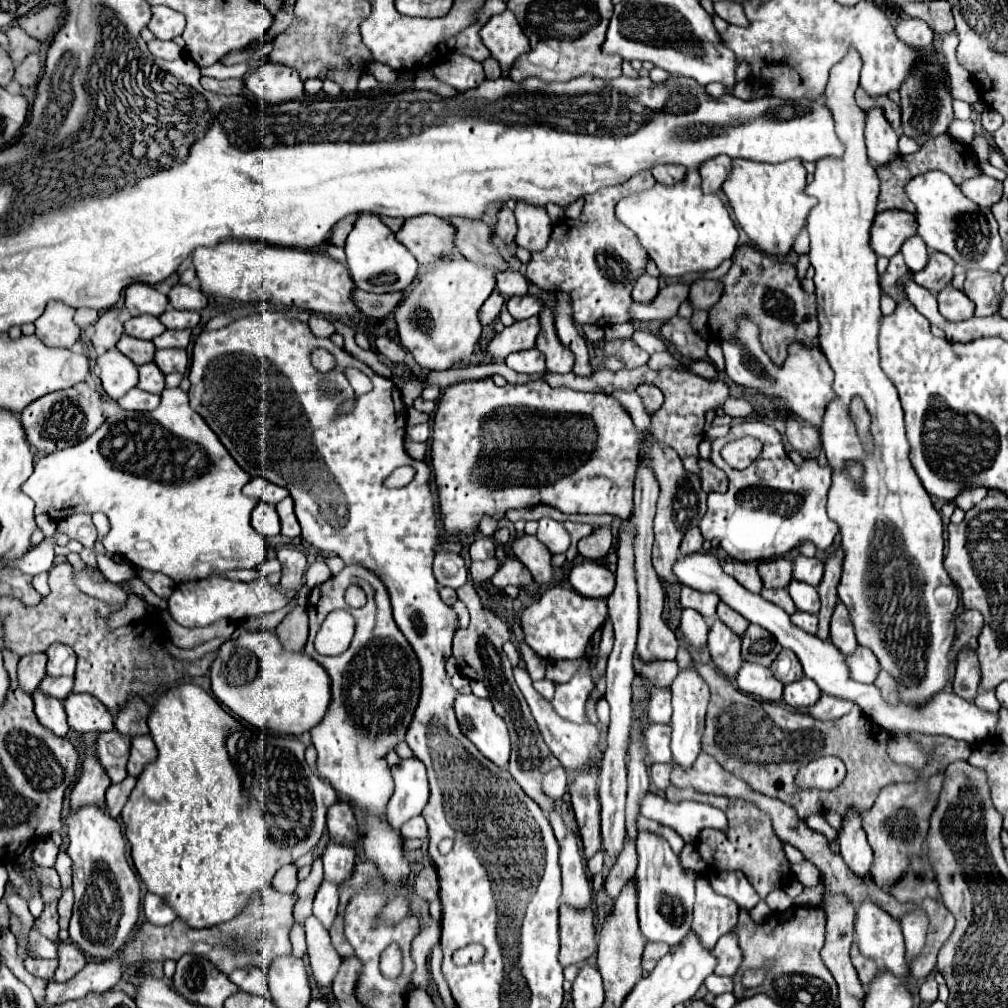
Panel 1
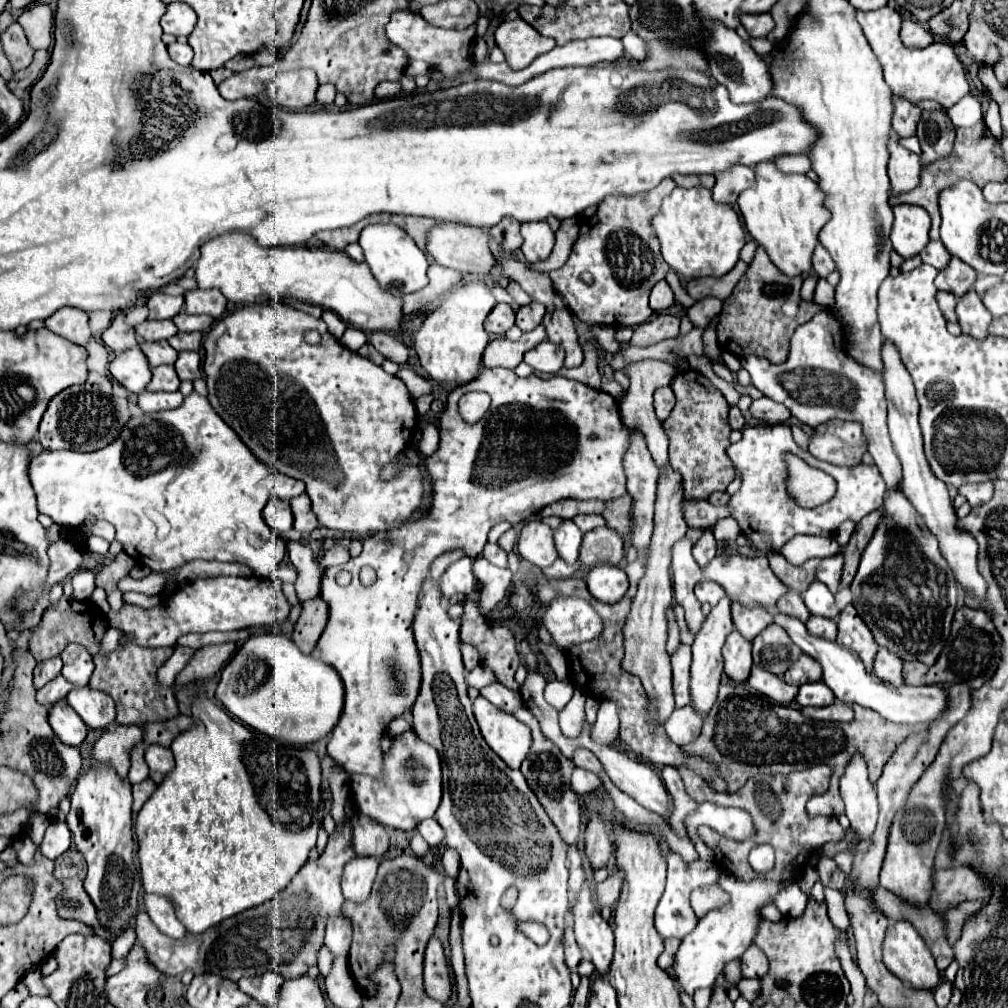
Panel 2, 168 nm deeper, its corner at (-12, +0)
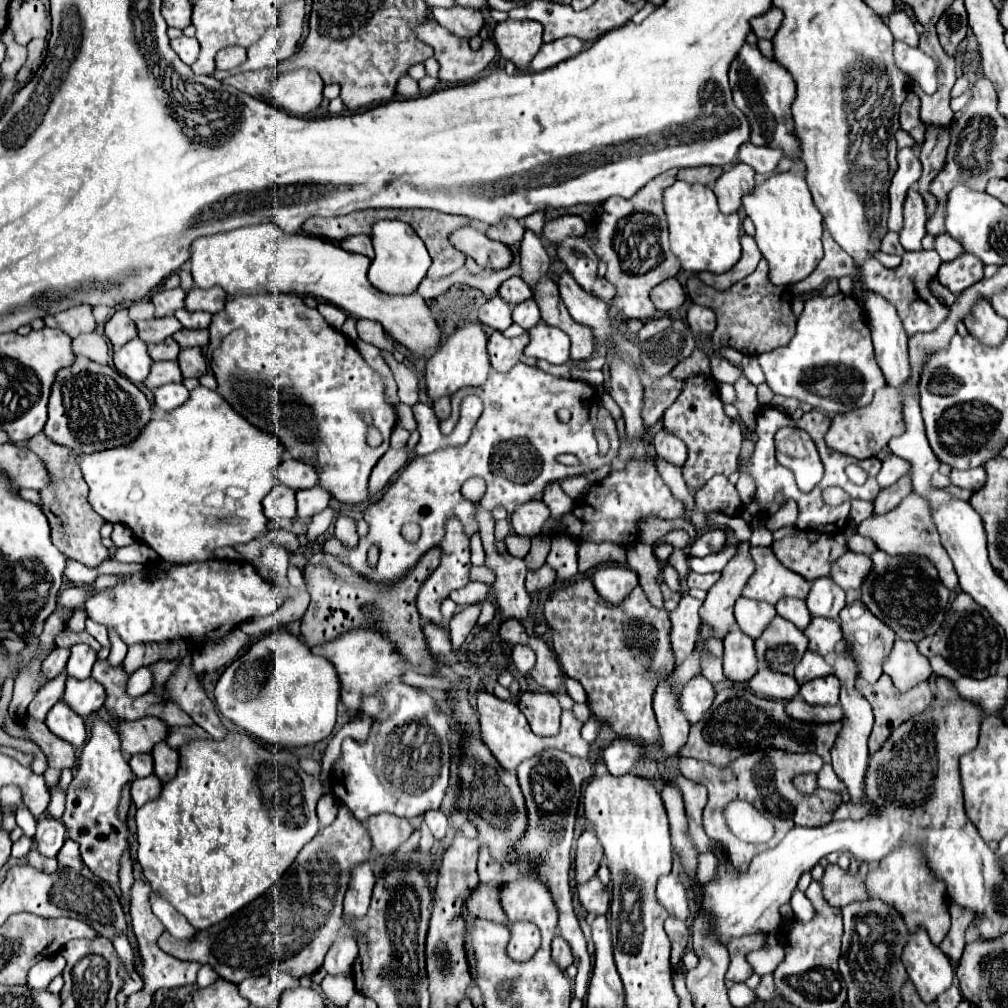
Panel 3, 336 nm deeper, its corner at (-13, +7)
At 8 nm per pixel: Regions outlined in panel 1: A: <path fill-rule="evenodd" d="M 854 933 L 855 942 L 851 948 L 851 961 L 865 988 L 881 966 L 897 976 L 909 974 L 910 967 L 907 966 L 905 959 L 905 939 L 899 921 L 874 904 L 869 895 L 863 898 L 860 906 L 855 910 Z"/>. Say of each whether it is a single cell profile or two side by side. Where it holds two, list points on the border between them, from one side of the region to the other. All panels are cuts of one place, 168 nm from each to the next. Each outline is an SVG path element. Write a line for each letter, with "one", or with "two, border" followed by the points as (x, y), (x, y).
A: two, border (854, 942), (857, 949), (864, 956), (872, 958), (880, 966)

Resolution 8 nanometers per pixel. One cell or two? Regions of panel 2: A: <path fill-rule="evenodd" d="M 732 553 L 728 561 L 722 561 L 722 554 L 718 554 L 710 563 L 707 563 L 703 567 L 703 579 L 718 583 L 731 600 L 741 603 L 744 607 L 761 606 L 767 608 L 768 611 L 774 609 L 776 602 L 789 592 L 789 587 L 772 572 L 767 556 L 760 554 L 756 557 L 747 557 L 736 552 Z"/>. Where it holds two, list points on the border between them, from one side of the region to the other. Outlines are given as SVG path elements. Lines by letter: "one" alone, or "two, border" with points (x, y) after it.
A: one

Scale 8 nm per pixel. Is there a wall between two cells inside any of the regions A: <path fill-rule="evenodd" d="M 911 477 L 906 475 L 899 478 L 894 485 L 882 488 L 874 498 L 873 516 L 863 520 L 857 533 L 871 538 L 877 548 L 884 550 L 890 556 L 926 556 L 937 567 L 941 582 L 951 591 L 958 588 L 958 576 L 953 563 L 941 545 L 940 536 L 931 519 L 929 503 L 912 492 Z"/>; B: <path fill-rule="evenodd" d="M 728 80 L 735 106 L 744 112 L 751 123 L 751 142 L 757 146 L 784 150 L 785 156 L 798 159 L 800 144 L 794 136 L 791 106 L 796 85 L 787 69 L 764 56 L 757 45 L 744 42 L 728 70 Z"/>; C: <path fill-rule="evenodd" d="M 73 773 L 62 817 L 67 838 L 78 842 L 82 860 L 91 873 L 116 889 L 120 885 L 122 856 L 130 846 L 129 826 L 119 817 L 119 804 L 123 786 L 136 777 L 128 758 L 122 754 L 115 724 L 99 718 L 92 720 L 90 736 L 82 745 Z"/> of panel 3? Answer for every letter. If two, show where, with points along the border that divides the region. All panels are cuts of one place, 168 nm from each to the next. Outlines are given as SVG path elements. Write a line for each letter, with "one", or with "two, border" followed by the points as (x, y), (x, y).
A: two, border (911, 493), (893, 509), (884, 514), (873, 515)
B: one
C: one

